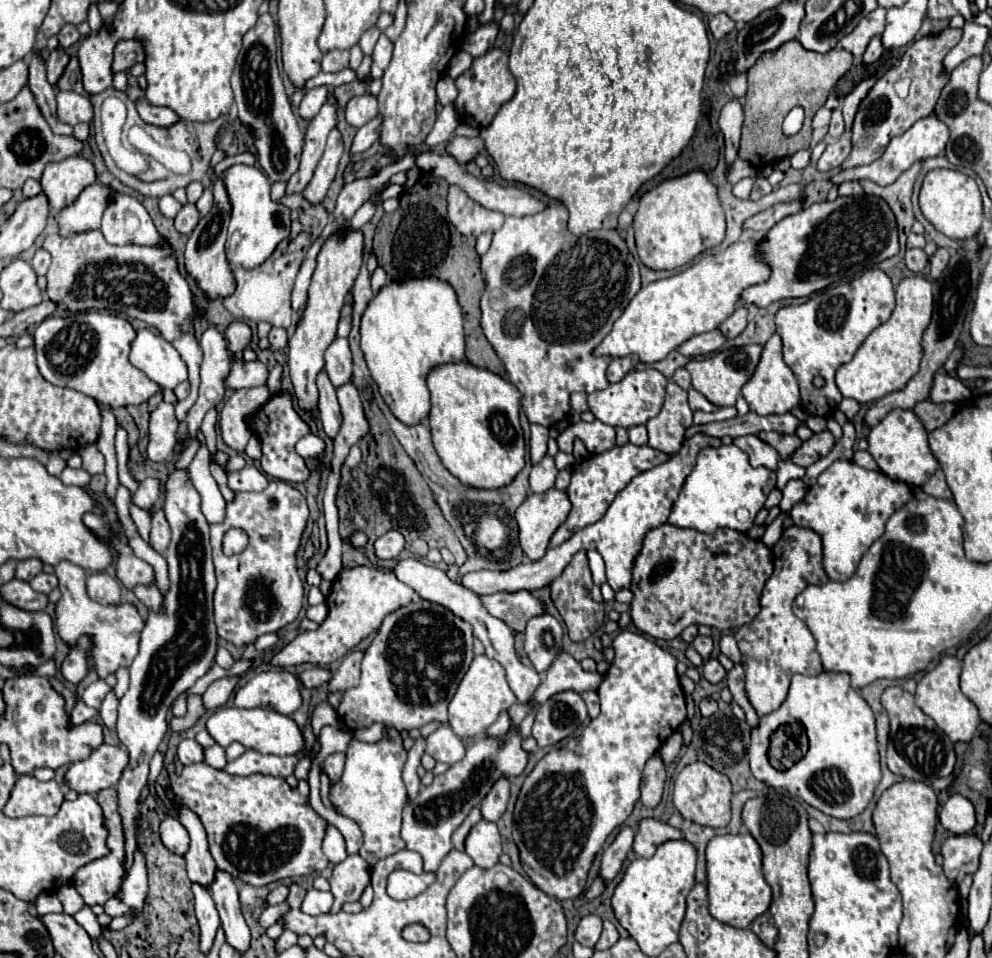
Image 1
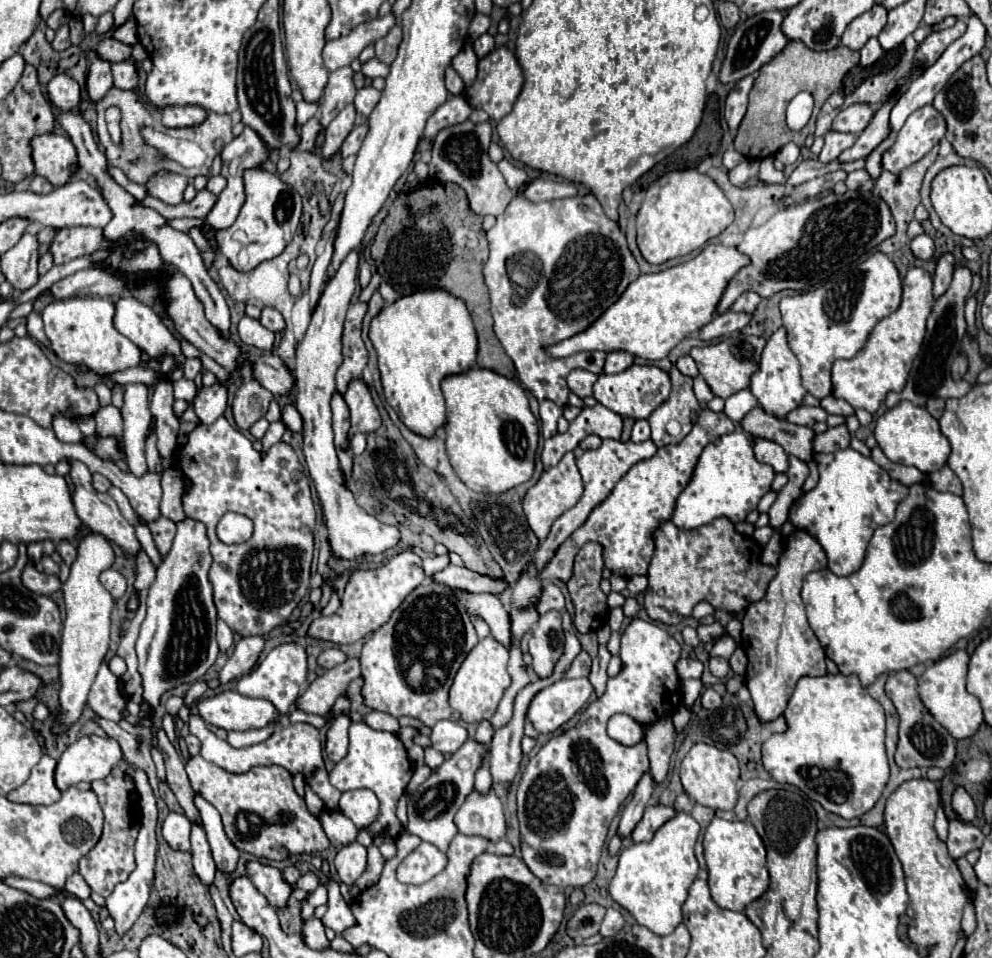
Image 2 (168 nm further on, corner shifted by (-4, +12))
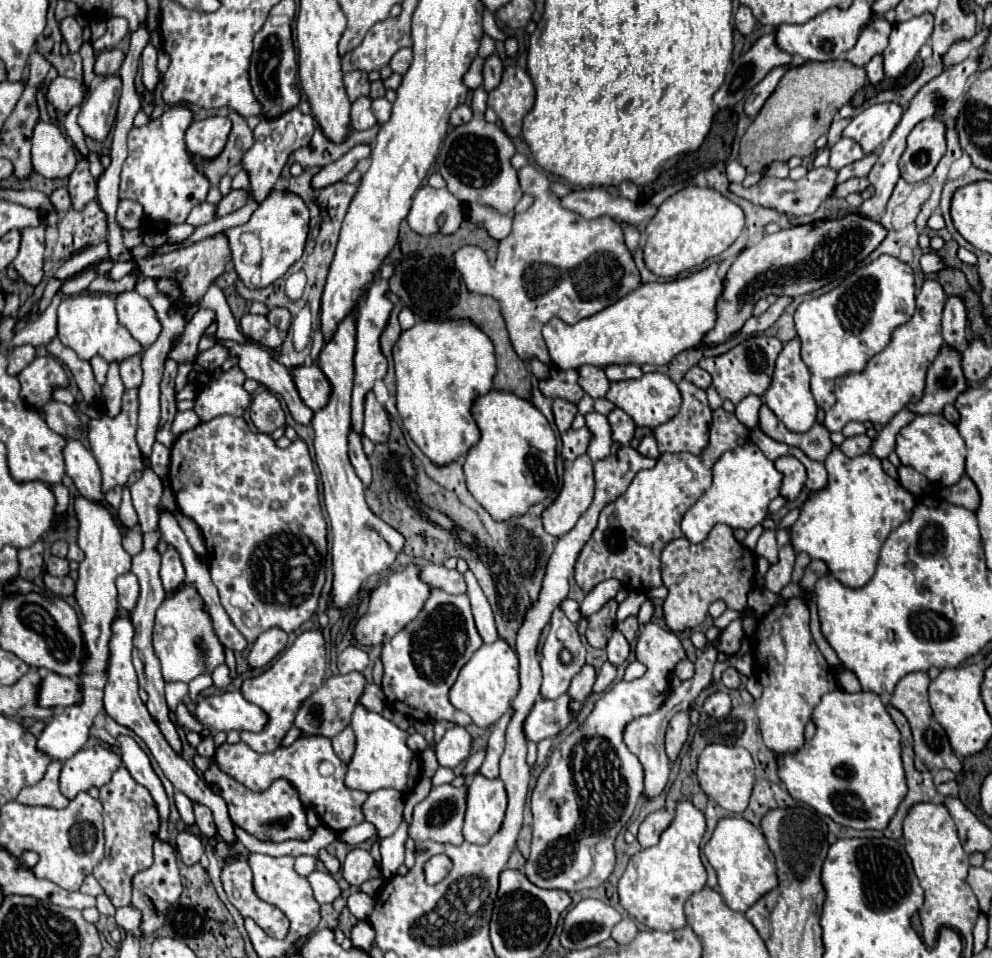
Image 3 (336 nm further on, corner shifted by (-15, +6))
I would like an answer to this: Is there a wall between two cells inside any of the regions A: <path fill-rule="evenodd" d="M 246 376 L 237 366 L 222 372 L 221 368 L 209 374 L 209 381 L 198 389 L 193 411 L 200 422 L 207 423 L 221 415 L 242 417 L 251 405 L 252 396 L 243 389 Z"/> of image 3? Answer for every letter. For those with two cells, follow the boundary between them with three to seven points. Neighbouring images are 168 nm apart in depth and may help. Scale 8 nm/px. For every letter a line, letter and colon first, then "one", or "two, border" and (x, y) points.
A: one

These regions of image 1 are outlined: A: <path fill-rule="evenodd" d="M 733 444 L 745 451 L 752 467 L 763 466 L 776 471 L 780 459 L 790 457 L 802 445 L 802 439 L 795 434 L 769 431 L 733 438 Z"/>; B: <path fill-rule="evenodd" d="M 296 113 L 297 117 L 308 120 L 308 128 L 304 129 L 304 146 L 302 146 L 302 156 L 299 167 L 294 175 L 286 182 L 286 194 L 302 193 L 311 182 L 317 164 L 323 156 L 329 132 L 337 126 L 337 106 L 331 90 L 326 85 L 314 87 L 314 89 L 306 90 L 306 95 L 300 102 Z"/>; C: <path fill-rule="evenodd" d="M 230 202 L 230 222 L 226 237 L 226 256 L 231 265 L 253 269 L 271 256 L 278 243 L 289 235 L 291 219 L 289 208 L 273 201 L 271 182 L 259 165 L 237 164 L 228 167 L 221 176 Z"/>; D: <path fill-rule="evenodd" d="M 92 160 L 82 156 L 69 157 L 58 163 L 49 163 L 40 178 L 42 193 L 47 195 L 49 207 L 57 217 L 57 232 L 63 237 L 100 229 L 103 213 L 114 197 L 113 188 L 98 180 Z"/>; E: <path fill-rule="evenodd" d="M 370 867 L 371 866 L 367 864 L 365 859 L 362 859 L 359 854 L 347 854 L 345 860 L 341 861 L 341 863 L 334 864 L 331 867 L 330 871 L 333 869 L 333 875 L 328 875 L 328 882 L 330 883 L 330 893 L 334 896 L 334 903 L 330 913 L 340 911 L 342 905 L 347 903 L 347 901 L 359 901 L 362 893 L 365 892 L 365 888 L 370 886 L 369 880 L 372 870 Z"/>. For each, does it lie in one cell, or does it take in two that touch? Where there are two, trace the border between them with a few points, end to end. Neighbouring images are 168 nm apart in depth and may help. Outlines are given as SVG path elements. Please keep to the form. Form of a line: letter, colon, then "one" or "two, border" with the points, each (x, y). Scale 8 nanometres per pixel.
A: two, border (758, 435), (776, 451), (780, 458)
B: two, border (330, 92), (327, 95), (327, 100), (309, 121)
C: one
D: two, border (97, 180), (89, 184), (73, 202), (54, 213)
E: one

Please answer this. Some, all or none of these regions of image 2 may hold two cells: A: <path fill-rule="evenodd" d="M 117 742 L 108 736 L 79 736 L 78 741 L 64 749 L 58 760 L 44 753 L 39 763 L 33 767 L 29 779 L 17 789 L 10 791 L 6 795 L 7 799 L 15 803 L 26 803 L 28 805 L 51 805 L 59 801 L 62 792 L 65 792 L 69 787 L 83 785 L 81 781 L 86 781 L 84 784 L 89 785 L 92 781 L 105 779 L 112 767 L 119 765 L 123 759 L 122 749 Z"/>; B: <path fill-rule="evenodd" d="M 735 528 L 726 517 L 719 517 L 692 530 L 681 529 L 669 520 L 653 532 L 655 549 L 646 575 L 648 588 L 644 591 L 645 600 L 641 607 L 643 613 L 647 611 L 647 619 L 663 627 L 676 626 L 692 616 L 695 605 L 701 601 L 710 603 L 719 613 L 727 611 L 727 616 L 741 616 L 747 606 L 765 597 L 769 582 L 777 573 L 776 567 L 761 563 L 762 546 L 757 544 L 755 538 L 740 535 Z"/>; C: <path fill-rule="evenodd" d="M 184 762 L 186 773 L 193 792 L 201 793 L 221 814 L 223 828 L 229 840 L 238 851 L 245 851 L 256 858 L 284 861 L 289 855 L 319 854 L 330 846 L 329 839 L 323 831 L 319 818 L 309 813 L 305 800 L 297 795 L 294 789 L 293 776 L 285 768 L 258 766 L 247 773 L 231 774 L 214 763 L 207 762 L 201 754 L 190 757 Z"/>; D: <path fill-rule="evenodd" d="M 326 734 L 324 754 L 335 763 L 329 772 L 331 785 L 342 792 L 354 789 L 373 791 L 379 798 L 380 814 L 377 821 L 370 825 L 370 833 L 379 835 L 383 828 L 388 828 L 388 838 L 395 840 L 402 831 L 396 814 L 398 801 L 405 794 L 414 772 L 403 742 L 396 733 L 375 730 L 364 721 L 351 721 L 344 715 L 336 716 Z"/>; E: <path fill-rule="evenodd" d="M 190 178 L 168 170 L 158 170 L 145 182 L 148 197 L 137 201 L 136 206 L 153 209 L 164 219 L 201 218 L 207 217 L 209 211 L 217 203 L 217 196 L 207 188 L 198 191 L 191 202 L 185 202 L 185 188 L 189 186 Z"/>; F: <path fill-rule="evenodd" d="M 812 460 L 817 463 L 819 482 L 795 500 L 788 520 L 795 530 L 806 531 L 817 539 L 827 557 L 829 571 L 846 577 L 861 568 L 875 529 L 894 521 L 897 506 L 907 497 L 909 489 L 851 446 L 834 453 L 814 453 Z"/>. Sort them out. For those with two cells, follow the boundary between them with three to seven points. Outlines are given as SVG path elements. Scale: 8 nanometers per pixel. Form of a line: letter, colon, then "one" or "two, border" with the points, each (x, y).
A: two, border (57, 760), (54, 767), (54, 784), (62, 791)
B: one
C: one
D: two, border (352, 721), (347, 729), (348, 747), (346, 753), (336, 764)
E: two, border (149, 196), (156, 197), (168, 204), (176, 204), (183, 200)
F: one

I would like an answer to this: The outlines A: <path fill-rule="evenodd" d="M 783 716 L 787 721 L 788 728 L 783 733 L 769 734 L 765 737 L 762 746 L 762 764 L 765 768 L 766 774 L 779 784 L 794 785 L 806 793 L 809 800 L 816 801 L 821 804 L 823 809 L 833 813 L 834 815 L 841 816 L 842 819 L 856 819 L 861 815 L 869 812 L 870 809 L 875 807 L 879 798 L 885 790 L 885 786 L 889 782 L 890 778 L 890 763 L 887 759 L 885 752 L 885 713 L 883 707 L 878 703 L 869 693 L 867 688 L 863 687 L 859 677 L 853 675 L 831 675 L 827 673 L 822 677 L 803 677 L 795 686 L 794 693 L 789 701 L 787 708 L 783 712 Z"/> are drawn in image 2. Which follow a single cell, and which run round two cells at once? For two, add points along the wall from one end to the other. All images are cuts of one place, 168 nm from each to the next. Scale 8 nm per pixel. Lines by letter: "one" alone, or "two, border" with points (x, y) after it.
A: one

